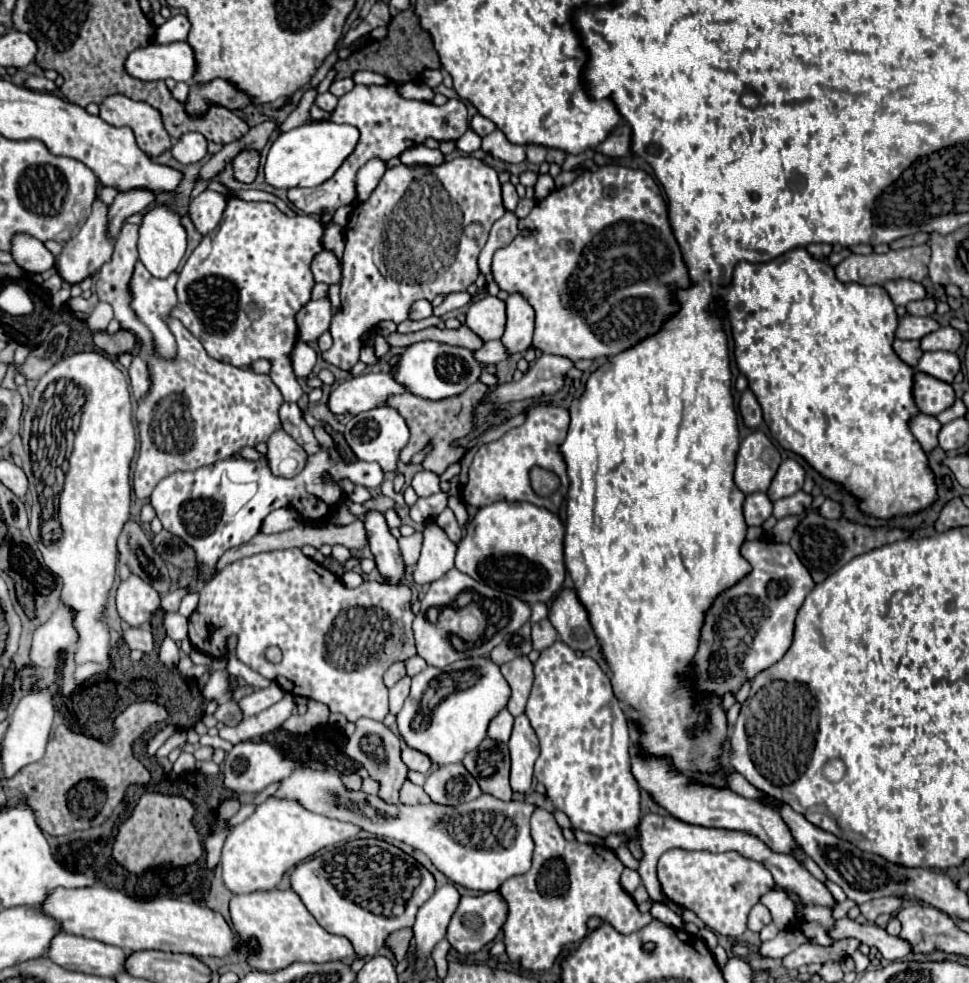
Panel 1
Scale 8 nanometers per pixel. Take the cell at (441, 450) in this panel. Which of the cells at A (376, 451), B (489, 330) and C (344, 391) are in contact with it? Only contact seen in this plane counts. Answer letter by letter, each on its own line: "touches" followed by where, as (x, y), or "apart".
A: touches (406, 424)
B: apart
C: touches (394, 394)

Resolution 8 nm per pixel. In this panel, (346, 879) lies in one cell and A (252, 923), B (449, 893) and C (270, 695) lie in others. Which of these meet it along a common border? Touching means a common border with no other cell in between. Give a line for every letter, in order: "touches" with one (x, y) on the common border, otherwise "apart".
A: touches (320, 924)
B: touches (421, 906)
C: apart

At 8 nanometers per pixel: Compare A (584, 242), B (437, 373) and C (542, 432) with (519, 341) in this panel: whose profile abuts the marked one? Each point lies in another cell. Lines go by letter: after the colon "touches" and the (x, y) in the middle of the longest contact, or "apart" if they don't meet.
A: touches (531, 309)
B: apart
C: apart

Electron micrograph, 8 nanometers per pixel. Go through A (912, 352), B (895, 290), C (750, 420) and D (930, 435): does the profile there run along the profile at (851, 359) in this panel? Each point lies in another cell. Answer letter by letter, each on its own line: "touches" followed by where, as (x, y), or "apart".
A: touches (899, 356)
B: touches (889, 296)
C: touches (758, 403)
D: touches (914, 435)

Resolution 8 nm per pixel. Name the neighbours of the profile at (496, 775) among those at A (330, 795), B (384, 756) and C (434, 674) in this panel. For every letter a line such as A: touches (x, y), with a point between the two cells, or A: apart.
A: touches (497, 798)
B: apart
C: touches (474, 749)

